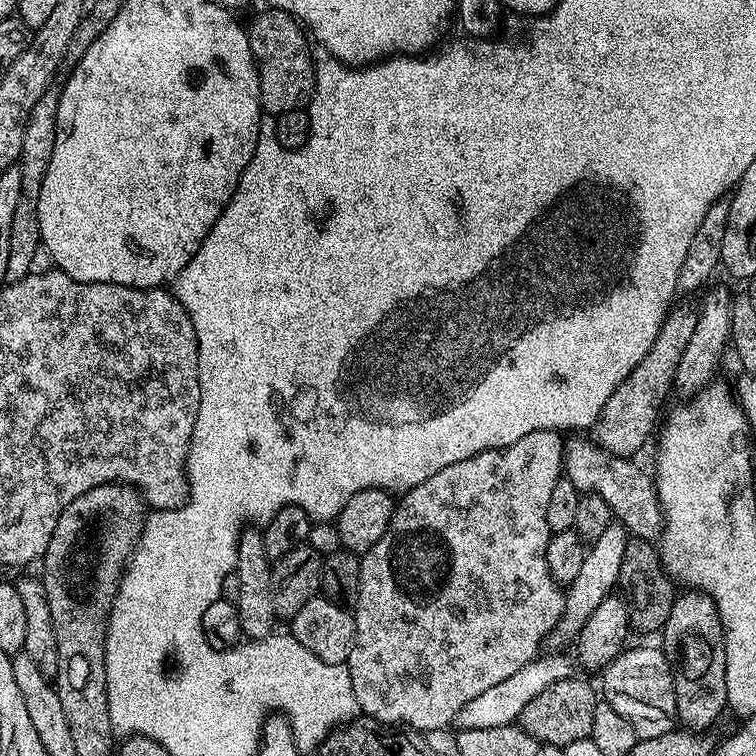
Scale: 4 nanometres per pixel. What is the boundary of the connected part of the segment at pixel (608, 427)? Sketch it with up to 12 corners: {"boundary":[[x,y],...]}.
{"boundary":[[697,305],[669,311],[594,425],[615,456],[657,431]]}

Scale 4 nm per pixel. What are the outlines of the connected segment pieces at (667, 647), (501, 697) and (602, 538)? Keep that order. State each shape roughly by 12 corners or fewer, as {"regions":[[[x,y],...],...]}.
{"regions":[[[684,590],[662,651],[676,718],[702,732],[728,708],[718,606]],[[538,656],[466,702],[460,728],[517,723],[546,686],[573,675],[564,656]],[[613,522],[587,545],[567,585],[555,639],[575,641],[620,583],[628,529]]]}

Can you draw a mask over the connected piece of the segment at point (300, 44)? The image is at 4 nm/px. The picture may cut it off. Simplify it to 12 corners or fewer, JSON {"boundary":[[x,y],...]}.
{"boundary":[[271,6],[246,28],[261,109],[304,108],[316,89],[309,33]]}

